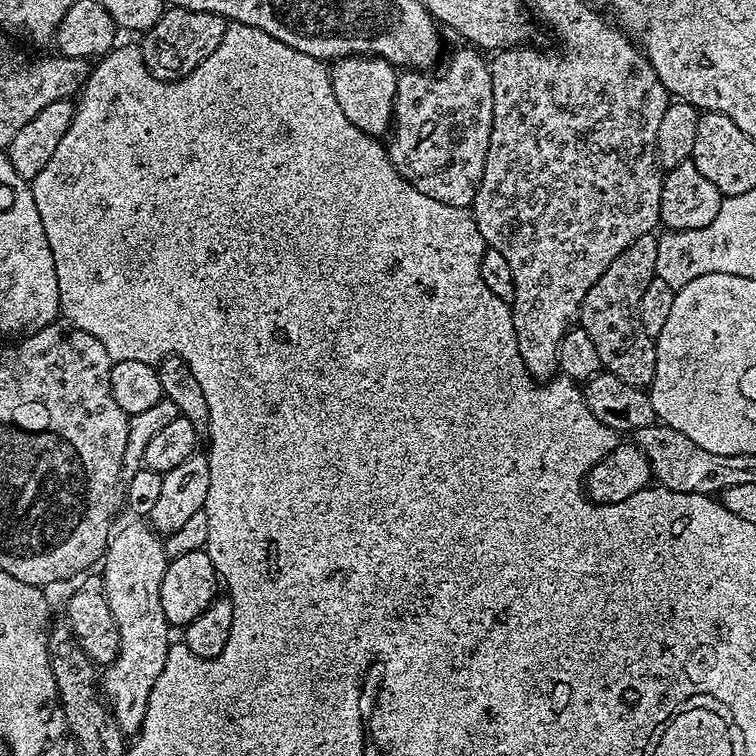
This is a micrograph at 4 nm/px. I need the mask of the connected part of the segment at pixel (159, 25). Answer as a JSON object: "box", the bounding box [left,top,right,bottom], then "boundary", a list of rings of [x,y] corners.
{"box":[139,7,229,80],"boundary":[[[169,7],[153,28],[143,33],[139,41],[140,53],[144,56],[150,74],[159,80],[182,80],[189,76],[214,50],[218,50],[218,42],[226,34],[229,21],[218,14],[210,14],[202,10],[186,10]]]}

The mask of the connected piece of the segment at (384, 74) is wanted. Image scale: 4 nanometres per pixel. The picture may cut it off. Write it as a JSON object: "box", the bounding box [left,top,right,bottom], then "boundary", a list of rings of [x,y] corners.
{"box":[330,56,398,137],"boundary":[[[347,56],[331,65],[330,75],[334,98],[338,98],[342,114],[346,114],[346,118],[367,136],[383,137],[392,126],[398,69],[377,56]]]}

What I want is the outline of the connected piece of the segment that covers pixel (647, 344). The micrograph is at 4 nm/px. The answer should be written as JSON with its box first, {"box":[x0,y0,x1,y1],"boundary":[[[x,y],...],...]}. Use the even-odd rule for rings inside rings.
{"box":[578,234,657,389],"boundary":[[[649,234],[630,242],[630,246],[610,262],[606,274],[590,286],[578,317],[579,327],[590,334],[590,342],[594,342],[594,350],[598,350],[601,369],[622,378],[622,382],[630,382],[630,386],[643,389],[647,389],[654,378],[656,341],[646,334],[646,326],[642,326],[640,303],[642,294],[646,294],[646,286],[656,279],[657,262],[655,235]]]}

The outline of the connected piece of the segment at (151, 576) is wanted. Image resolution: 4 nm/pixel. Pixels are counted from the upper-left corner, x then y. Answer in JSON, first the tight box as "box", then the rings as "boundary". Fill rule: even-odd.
{"box":[102,522,170,734],"boundary":[[[128,522],[125,528],[117,527],[111,533],[102,557],[104,593],[118,626],[120,649],[102,672],[102,692],[112,710],[112,717],[125,734],[139,732],[146,718],[150,690],[166,666],[170,647],[170,625],[162,614],[162,578],[168,569],[169,553],[164,553],[165,541],[144,522]]]}

